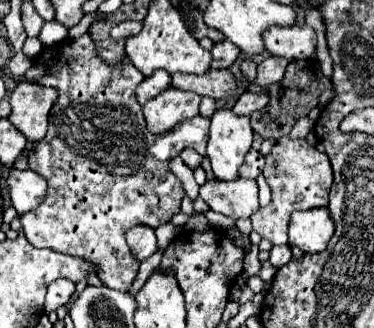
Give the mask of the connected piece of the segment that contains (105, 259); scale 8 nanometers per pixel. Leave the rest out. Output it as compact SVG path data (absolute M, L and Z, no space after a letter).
M87 33L75 41L65 43L61 49L45 49L39 59L49 65L51 73L37 79L37 83L57 87L59 99L51 109L47 135L39 143L35 143L29 153L29 169L45 175L49 189L43 205L21 217L23 231L27 235L27 241L31 241L31 245L35 247L49 247L59 253L69 253L95 261L99 265L97 277L105 285L109 285L111 289L127 291L137 275L139 261L129 253L129 247L125 243L125 231L139 223L159 227L181 211L181 199L185 193L181 181L169 171L167 163L185 147L193 147L200 155L207 156L211 119L201 119L201 115L197 115L195 119L179 123L175 131L169 131L165 135L149 133L143 119L143 107L135 99L135 89L145 79L145 75L139 73L139 69L135 69L127 59L123 61L123 65L117 67L105 65L95 55L95 45Z

